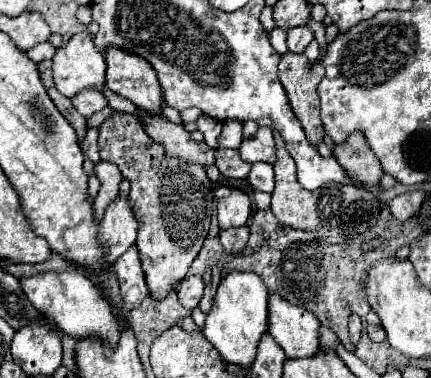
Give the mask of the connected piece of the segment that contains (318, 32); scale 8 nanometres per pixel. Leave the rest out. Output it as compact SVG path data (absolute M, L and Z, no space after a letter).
M310 18L310 22L308 22L308 28L314 32L314 38L316 38L316 42L318 42L318 44L320 44L320 48L322 48L322 54L320 54L320 58L318 58L318 60L322 60L322 56L324 56L324 50L326 50L326 40L324 40L326 26L324 26L322 22L316 22L316 20L312 20L312 18Z

